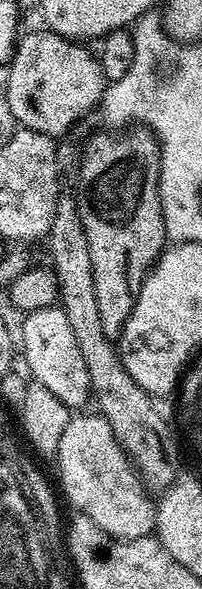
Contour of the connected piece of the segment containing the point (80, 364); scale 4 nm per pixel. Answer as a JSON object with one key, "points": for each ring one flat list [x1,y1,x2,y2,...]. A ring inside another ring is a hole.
{"points":[[51,305,27,314,23,320,24,326,21,327,20,333,24,336,24,361,28,364,29,371,32,372,31,380,35,384,46,387,46,391,54,391,54,395,58,395,58,399,62,399,62,403,66,403,69,410,76,411,84,407,79,407,79,405,90,401,92,392,90,371,86,371,86,359,82,359,82,351,78,348,78,339,74,339,74,330,70,327,70,319,66,319,63,309]]}

